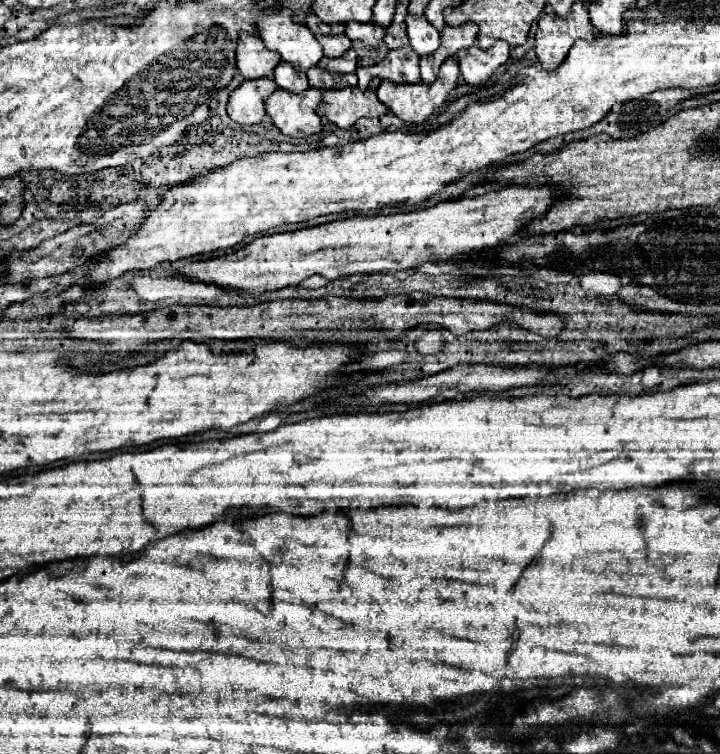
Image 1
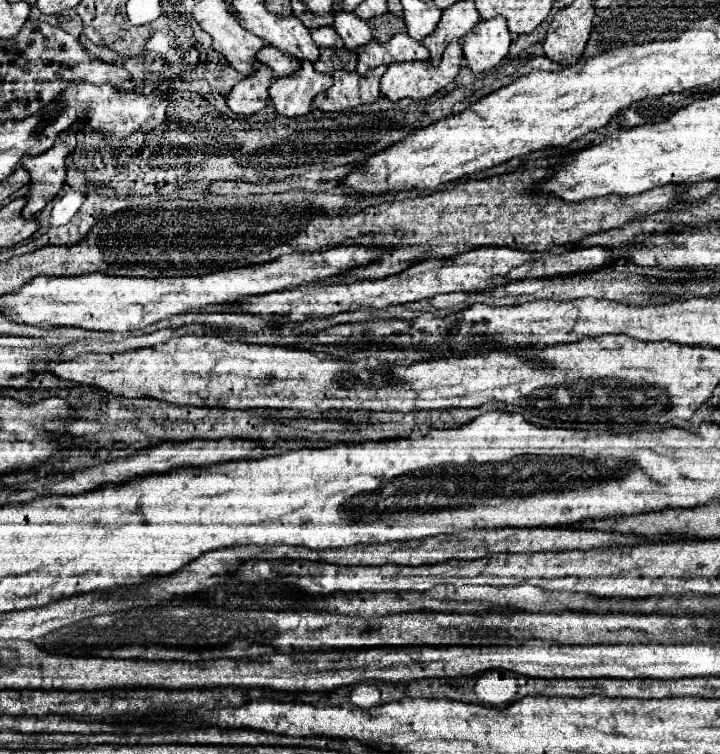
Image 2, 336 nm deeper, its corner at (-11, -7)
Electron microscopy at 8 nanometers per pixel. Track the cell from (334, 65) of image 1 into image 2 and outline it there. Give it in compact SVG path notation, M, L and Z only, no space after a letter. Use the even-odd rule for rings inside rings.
M335 6L335 30L341 36L341 40L345 42L345 50L349 52L359 52L359 48L363 48L365 44L369 44L373 40L371 30L367 26L365 20L361 20L359 16L355 16L353 12L343 12L339 6Z

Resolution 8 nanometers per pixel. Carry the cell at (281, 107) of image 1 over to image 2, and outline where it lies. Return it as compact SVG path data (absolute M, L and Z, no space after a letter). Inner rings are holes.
M305 62L295 76L277 78L271 88L269 96L275 104L275 110L283 116L307 116L311 112L313 98L331 88L333 80L329 74L315 72L313 64Z

